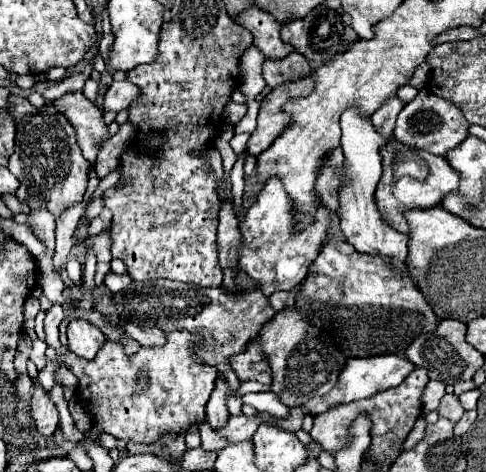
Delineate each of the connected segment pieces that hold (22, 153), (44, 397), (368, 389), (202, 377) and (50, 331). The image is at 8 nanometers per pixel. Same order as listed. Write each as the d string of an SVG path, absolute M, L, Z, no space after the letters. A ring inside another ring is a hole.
M9 95L9 105L5 109L13 115L17 127L15 153L9 157L7 165L21 181L15 195L31 209L45 207L57 217L67 205L81 201L87 189L91 163L81 155L75 129L65 117L57 119L57 109L51 103L37 109L29 103L29 99Z
M39 383L33 385L33 397L31 397L31 413L35 417L37 429L41 435L49 437L57 429L59 423L59 413L55 403L51 401L49 391L45 391Z
M375 355L375 357L353 357L347 361L343 373L339 375L339 381L337 385L323 397L317 397L317 399L311 399L307 403L301 405L303 411L311 413L313 417L335 407L335 405L341 405L341 403L349 403L349 401L357 401L357 399L365 399L365 397L371 397L375 395L377 391L381 389L389 389L389 387L397 387L405 381L405 377L415 369L415 365L401 357L401 355Z
M165 331L167 343L161 347L141 347L137 353L127 355L119 341L107 339L105 345L99 349L93 361L85 361L67 353L63 357L63 365L67 365L79 379L77 399L81 401L83 409L89 413L93 427L89 431L91 439L97 439L101 429L105 433L115 435L123 441L135 443L153 443L163 433L181 433L187 431L191 423L199 423L205 417L205 403L211 395L215 379L219 375L217 367L207 365L199 357L199 347L203 345L203 337L191 331Z
M53 303L53 307L47 311L45 315L45 341L47 345L51 345L53 349L59 349L59 325L63 321L63 307L59 303Z

